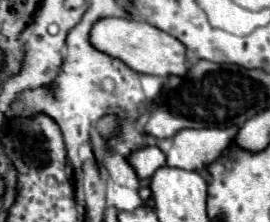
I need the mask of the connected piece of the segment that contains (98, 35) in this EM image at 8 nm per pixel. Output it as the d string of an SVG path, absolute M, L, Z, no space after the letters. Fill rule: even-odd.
M130 17L98 19L90 29L90 43L94 49L124 61L130 69L138 73L168 77L168 75L184 75L184 71L188 71L186 47L176 37L160 31L158 27L146 21L136 21Z

